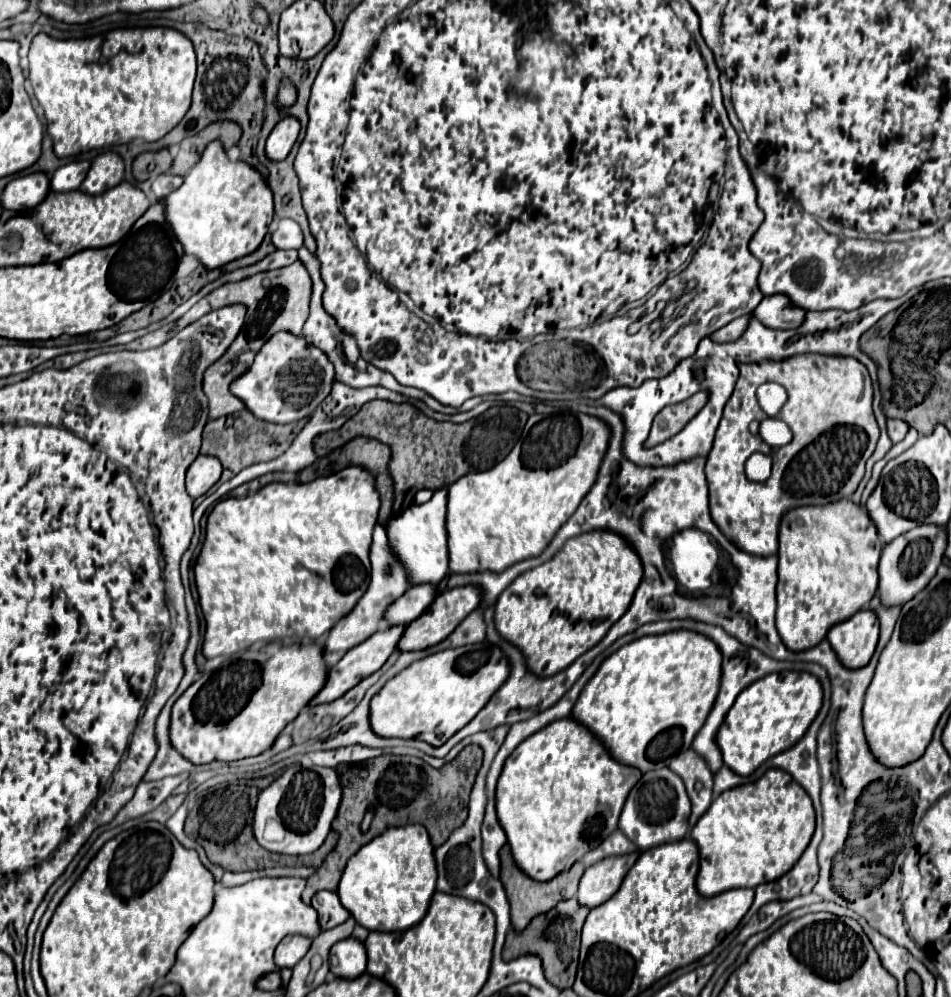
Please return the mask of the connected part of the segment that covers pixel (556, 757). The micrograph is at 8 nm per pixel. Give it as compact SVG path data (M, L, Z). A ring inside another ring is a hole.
M572 718L548 724L530 740L524 740L514 756L508 756L496 788L496 816L498 824L506 832L514 862L526 876L538 882L552 880L560 872L572 868L582 856L596 848L610 832L618 828L618 816L626 802L630 788L640 780L642 772L616 762L608 750L594 738L594 734Z

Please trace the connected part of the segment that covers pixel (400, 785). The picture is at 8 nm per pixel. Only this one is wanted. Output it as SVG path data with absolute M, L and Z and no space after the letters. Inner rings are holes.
M476 744L466 746L450 764L442 768L430 768L420 758L414 756L392 756L384 754L362 764L340 764L336 768L338 780L342 784L342 804L332 822L332 828L340 834L338 846L326 856L318 872L308 876L308 884L302 892L302 900L310 904L310 898L320 890L336 890L342 868L348 858L358 852L366 842L382 834L390 826L422 824L434 848L442 846L454 828L460 828L468 816L468 796L476 778L476 772L482 766L482 748ZM368 808L374 808L372 826L368 832L360 830L360 822Z

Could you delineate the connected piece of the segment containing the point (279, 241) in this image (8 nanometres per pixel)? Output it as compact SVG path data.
M278 220L276 230L272 230L272 244L278 250L298 250L302 248L302 230L294 220Z

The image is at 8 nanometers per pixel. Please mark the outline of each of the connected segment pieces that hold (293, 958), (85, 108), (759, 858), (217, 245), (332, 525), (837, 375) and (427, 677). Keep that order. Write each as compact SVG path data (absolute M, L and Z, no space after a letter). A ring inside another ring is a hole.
M286 936L276 948L274 960L278 968L294 968L306 956L310 942L312 940L306 936Z
M170 28L112 30L104 36L84 40L54 40L42 32L32 40L28 62L28 80L44 110L46 130L54 142L54 154L58 158L118 146L132 140L160 140L188 112L196 78L194 46L184 34Z
M768 770L760 780L742 784L722 792L706 814L692 828L690 838L696 842L700 852L700 870L696 888L702 896L716 896L732 888L756 888L758 884L778 880L784 876L802 856L814 834L814 808L810 796L798 786L790 774L782 770Z
M218 140L206 146L184 184L166 198L166 224L170 224L184 254L198 258L206 270L252 254L264 240L272 214L272 192L264 178L244 162L230 162Z
M348 466L332 476L326 478L316 478L306 484L268 484L262 490L258 490L254 496L248 498L224 498L220 500L206 522L206 538L200 550L200 556L194 566L194 580L200 596L200 608L206 620L206 632L204 632L204 644L202 652L206 658L214 656L230 656L236 654L248 646L252 646L258 640L276 640L276 638L320 638L326 634L346 612L354 608L354 604L364 596L368 584L370 584L370 544L372 544L372 530L376 526L378 518L378 508L380 508L380 498L374 488L372 476L360 468L360 466Z
M802 354L782 362L742 364L738 384L724 406L724 416L706 460L714 524L742 552L764 558L776 554L778 526L788 510L832 504L856 492L866 460L876 448L878 434L872 412L872 380L866 366L856 358ZM764 382L778 382L788 392L788 400L776 418L790 426L794 440L782 448L764 444L748 428L750 422L766 418L756 400L756 388ZM754 452L772 458L772 474L764 482L752 482L744 474L744 464Z
M486 642L430 654L422 660L416 660L400 674L396 674L392 680L388 680L382 686L382 690L370 700L370 726L374 728L374 734L382 738L416 738L438 748L454 732L464 728L466 722L474 718L474 714L478 714L484 708L490 696L498 690L498 684L506 682L508 674L510 674L510 666L504 654L500 652L500 648Z

